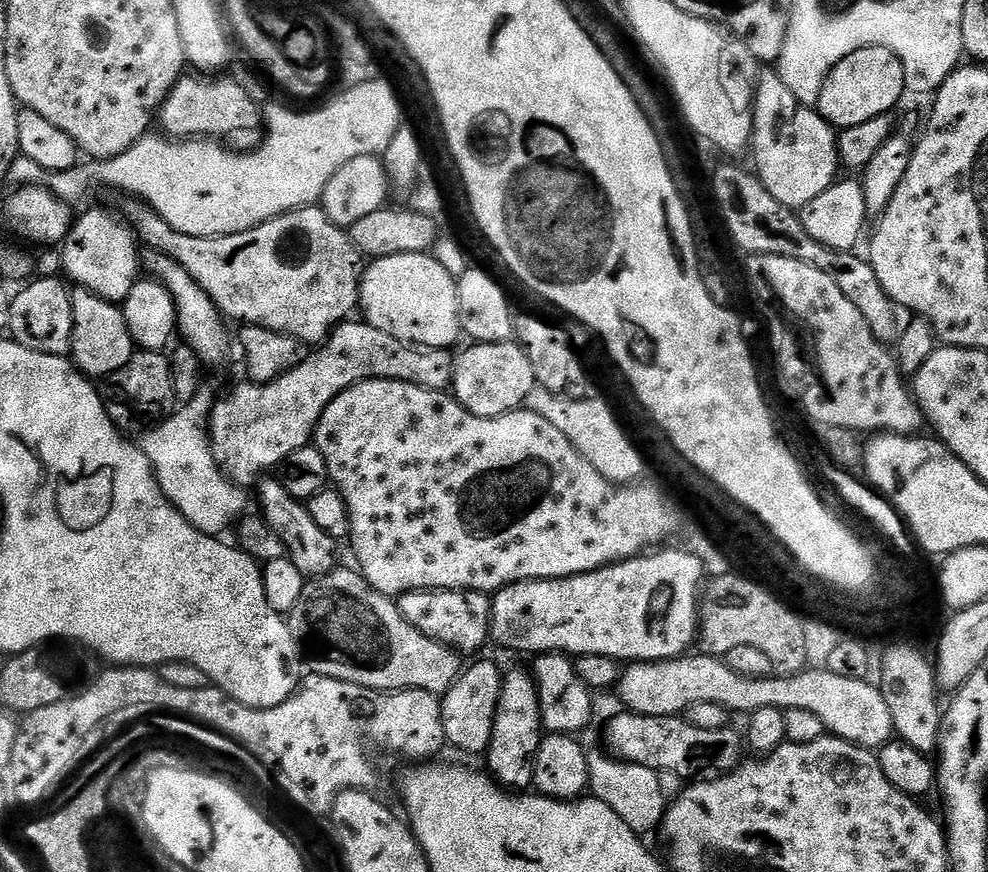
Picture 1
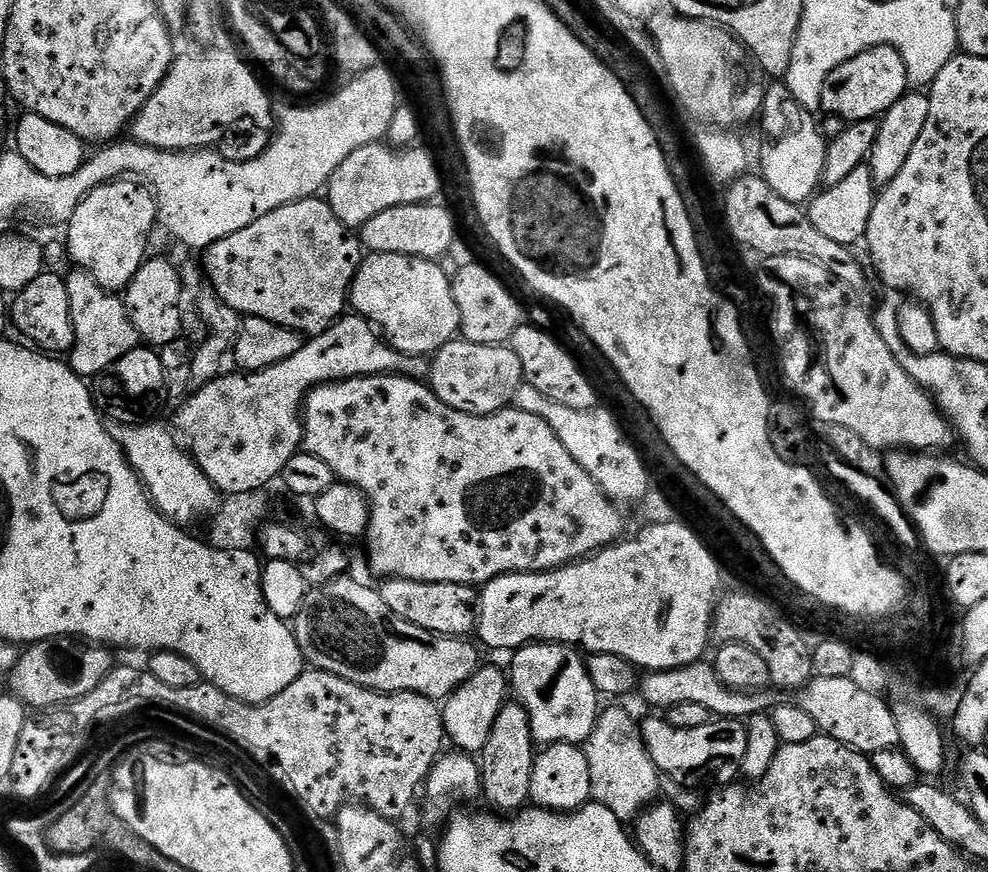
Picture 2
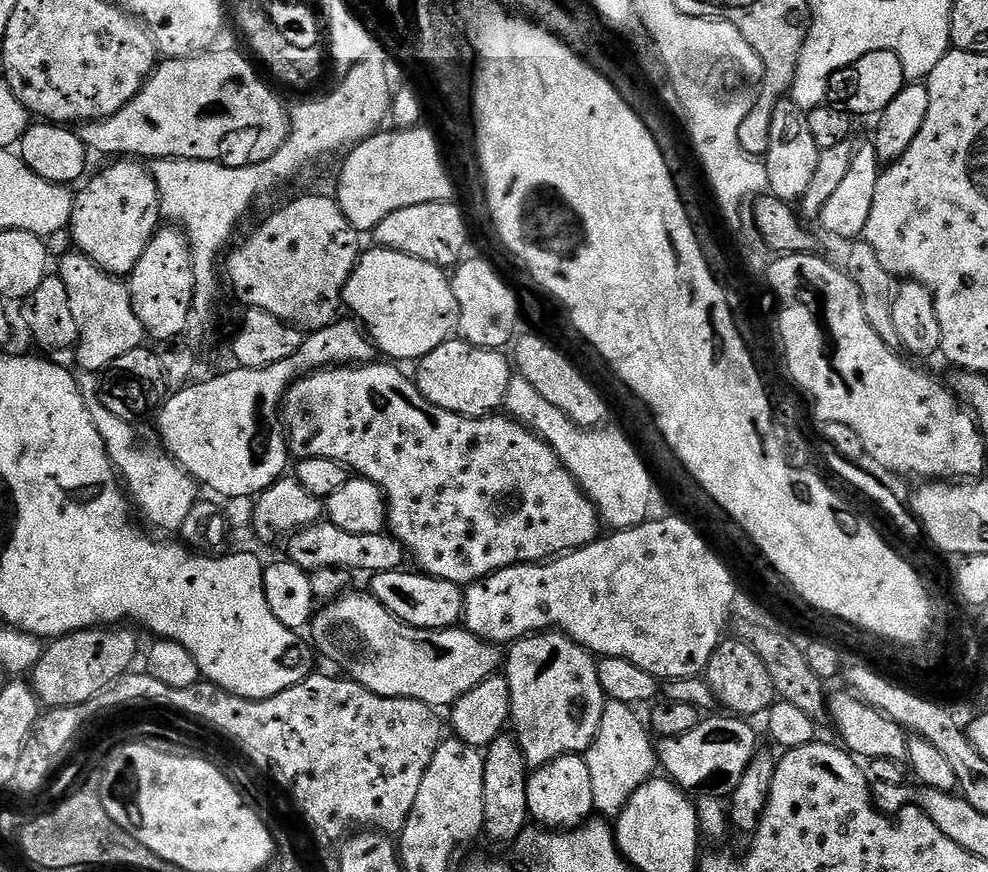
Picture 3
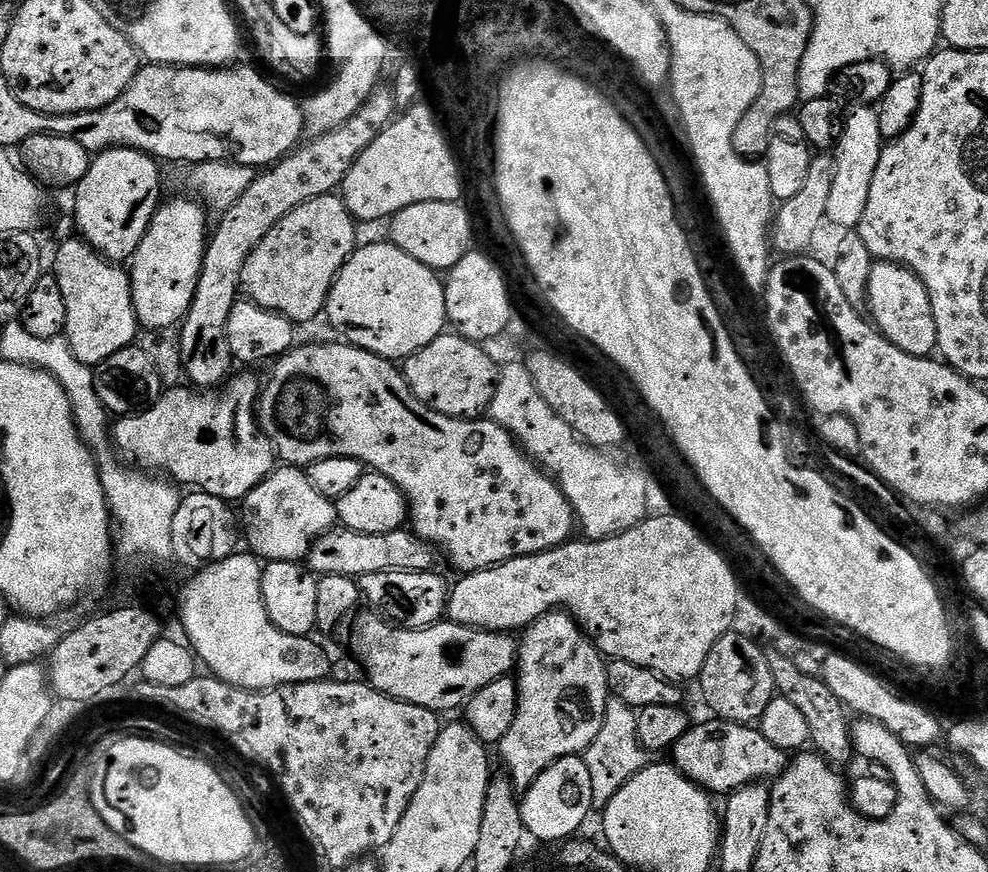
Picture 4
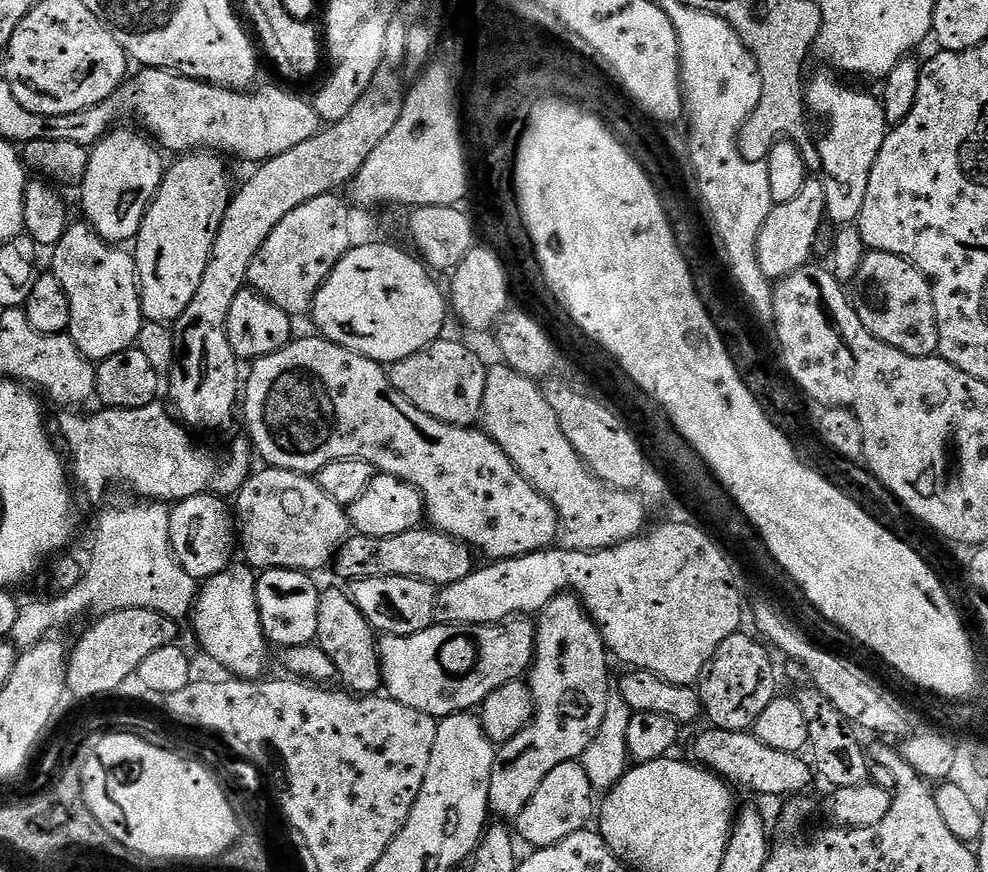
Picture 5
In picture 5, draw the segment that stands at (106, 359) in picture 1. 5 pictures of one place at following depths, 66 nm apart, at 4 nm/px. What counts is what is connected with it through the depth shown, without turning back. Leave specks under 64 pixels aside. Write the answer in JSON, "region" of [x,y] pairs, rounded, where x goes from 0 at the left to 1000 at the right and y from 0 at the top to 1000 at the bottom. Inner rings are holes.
{"region":[[[74,256],[52,286],[51,310],[59,323],[65,326],[67,342],[71,342],[68,384],[73,386],[84,408],[100,415],[135,398],[148,368],[142,353],[137,292],[124,283],[110,280],[88,256],[80,256]]]}

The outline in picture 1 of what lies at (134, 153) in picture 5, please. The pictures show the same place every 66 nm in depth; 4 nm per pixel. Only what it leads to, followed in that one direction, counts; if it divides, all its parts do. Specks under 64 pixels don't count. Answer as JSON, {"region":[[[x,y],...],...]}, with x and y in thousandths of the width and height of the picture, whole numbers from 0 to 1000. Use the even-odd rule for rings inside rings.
{"region":[[[93,239],[82,248],[80,244],[63,278],[61,290],[65,302],[64,315],[74,327],[99,337],[99,342],[112,349],[124,350],[132,333],[136,333],[138,322],[143,320],[144,294],[138,290],[140,276],[134,258],[122,249],[121,252],[109,239]]]}

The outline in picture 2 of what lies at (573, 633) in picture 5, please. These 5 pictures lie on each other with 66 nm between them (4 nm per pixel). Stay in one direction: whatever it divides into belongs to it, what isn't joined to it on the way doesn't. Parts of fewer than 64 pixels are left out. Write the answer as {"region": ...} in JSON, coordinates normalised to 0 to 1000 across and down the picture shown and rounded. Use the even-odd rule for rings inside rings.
{"region":[[[533,739],[531,743],[521,744],[519,752],[522,753],[518,757],[518,771],[516,766],[516,789],[536,823],[539,850],[547,856],[590,854],[597,846],[609,815],[609,799],[604,794],[601,782],[597,782],[592,753],[582,742],[573,739]]]}

